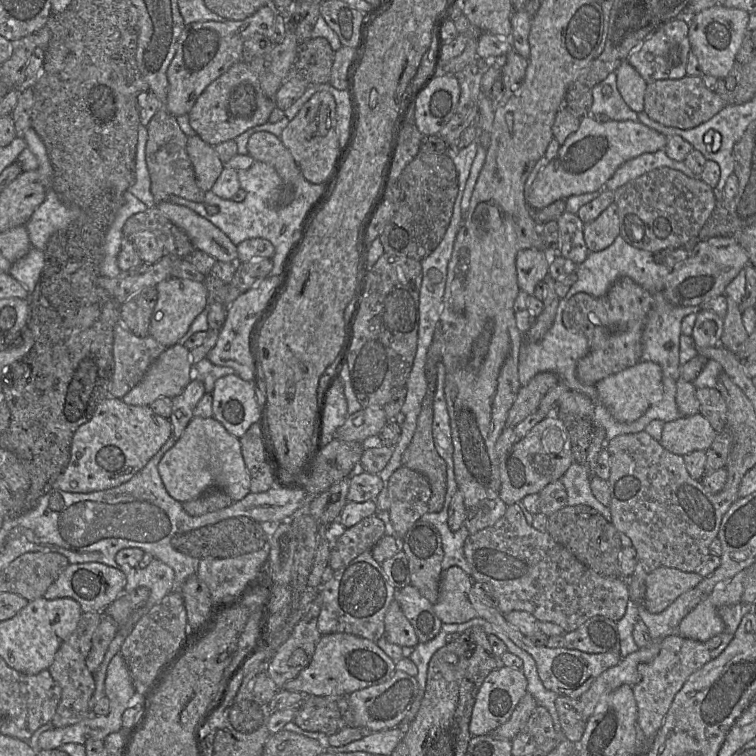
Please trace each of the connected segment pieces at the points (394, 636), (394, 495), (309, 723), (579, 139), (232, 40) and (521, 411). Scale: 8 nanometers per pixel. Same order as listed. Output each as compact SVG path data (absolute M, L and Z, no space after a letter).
M396 600L391 602L385 614L383 636L388 642L401 647L415 647L419 643L413 626Z
M405 466L393 472L388 481L389 513L399 537L429 512L431 495L431 485L420 472Z
M304 695L298 704L294 723L310 732L330 736L342 728L342 713L338 702L328 696Z
M588 114L581 118L578 130L560 146L555 158L539 171L529 190L526 202L532 210L539 210L557 200L565 200L570 196L601 191L622 164L644 153L664 150L666 142L667 137L665 135L639 121L598 122L592 115Z
M267 4L244 20L203 21L187 24L177 41L177 50L168 69L167 106L175 117L187 115L197 98L215 79L242 60L244 42L255 34L272 39L276 11Z
M542 372L535 375L526 386L520 388L508 412L506 426L514 427L527 416L536 412L543 397L558 383L557 375L552 372Z

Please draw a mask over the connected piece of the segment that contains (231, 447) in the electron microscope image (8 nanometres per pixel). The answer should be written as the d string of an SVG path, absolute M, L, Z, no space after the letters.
M194 416L181 437L161 458L158 472L169 495L181 503L195 500L208 490L220 489L233 502L250 493L251 475L244 463L240 441L213 417Z

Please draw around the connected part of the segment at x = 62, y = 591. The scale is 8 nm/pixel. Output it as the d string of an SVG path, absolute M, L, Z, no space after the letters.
M99 562L70 564L48 587L45 599L72 598L77 601L82 612L103 612L119 595L126 585L125 574L111 566Z

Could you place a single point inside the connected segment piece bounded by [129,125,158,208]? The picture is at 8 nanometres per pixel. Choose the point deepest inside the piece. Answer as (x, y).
(140, 188)

